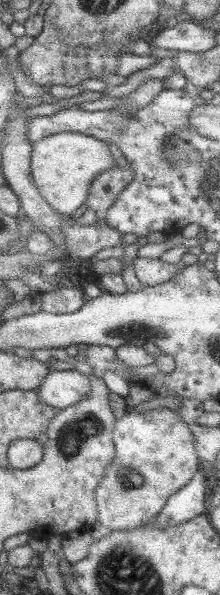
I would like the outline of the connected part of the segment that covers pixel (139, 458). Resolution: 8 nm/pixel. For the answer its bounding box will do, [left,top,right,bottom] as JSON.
[99,408,202,531]

